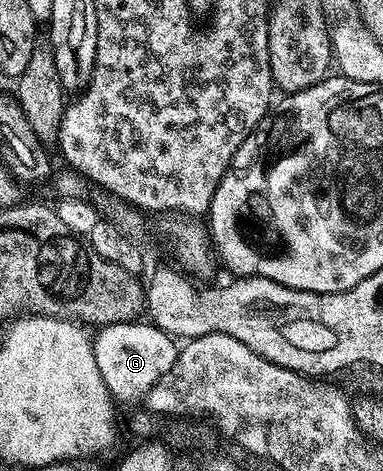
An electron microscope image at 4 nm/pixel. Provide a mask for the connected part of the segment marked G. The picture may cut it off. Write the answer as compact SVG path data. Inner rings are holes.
M153 322L142 323L107 324L97 329L98 337L95 335L92 340L96 366L100 366L100 374L111 396L118 402L139 401L147 389L172 370L172 362L178 357L179 345L175 337L160 330Z

